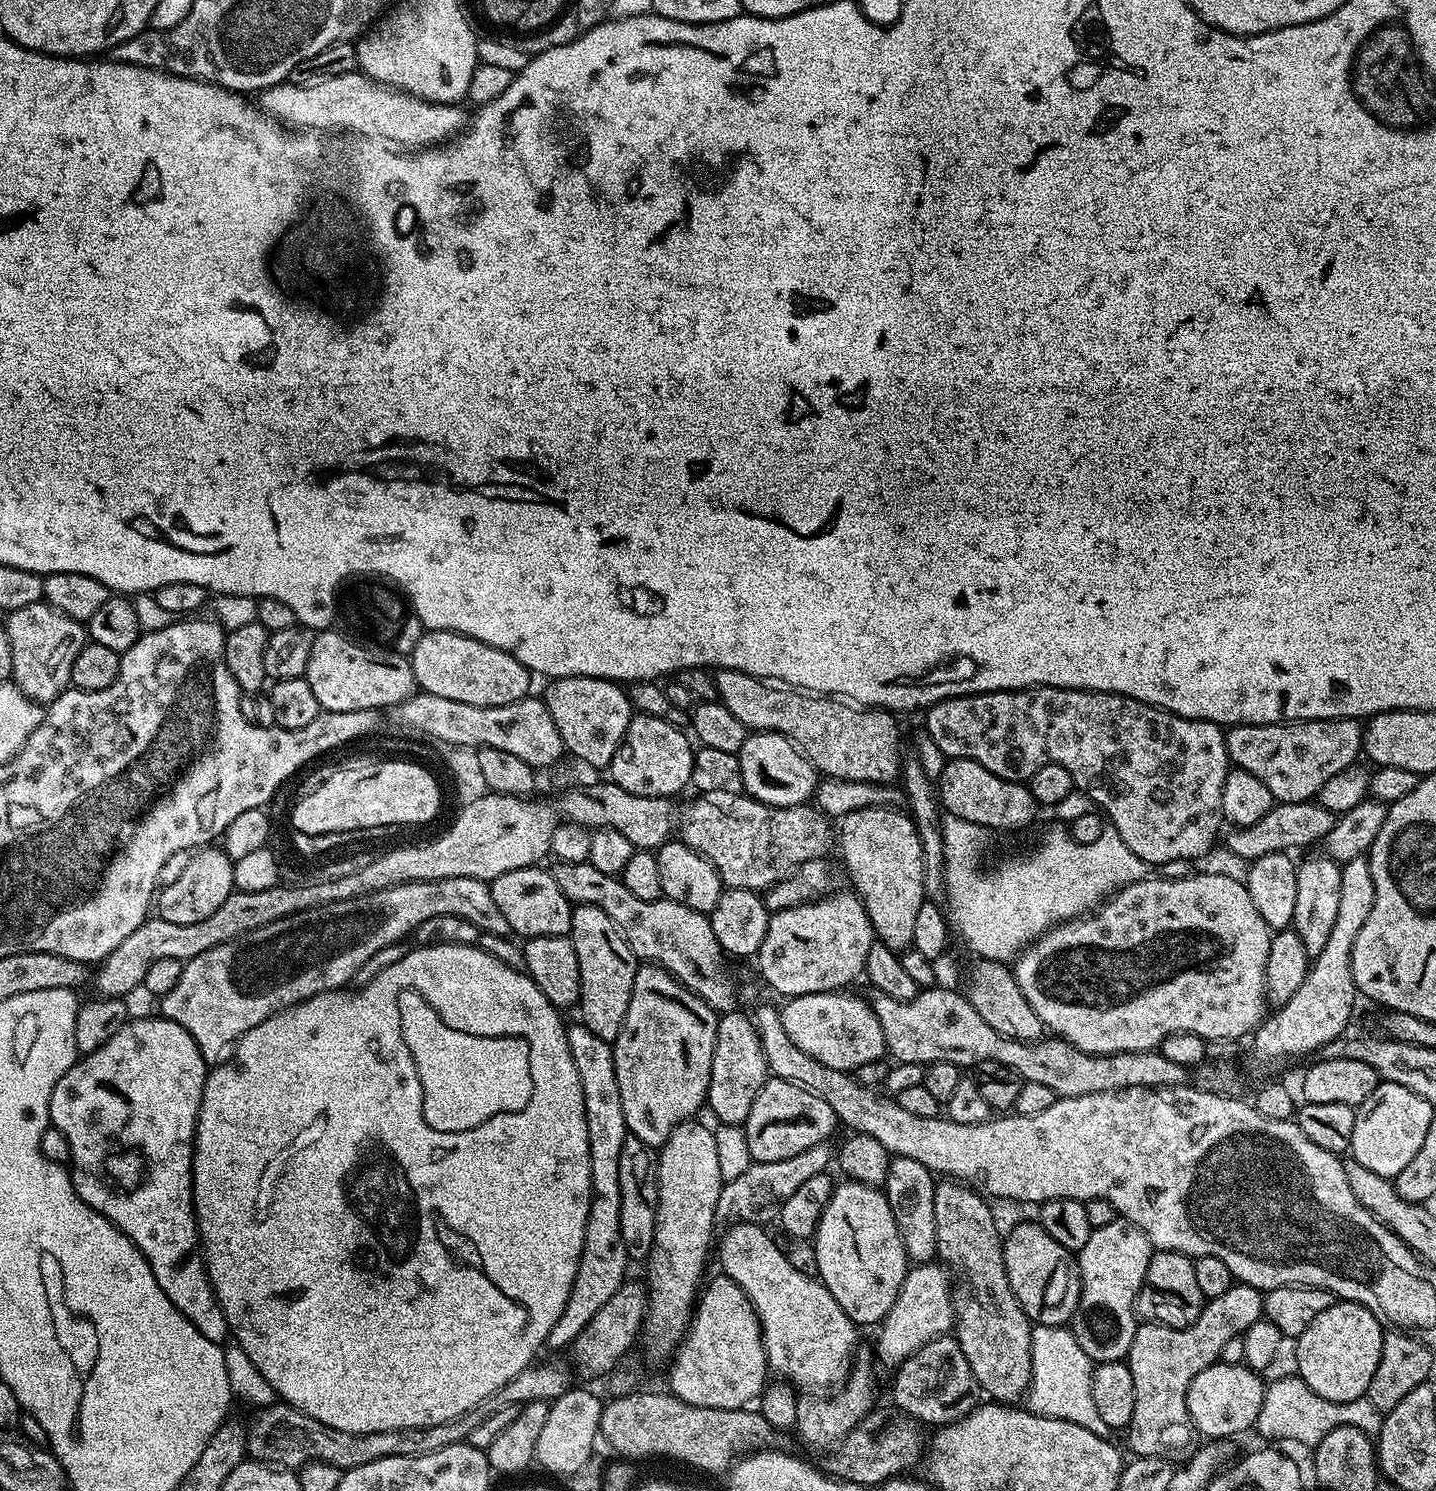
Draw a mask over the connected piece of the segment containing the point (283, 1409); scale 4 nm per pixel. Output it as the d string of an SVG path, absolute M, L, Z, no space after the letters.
M533 1362L524 1368L506 1386L499 1388L490 1398L482 1398L478 1406L466 1410L453 1420L442 1422L438 1426L426 1426L425 1428L403 1428L397 1432L347 1432L346 1430L334 1430L327 1428L322 1422L302 1414L298 1409L291 1408L286 1403L275 1402L267 1407L261 1407L256 1412L257 1416L252 1421L247 1421L248 1430L248 1456L253 1460L259 1460L262 1464L271 1464L285 1470L299 1470L305 1464L313 1464L315 1460L321 1460L327 1464L338 1466L341 1470L366 1466L366 1462L378 1462L378 1458L390 1458L391 1456L421 1456L422 1454L434 1454L434 1450L442 1450L446 1446L454 1446L467 1441L470 1430L474 1430L490 1414L502 1410L511 1404L523 1406L533 1404L539 1400L551 1402L562 1398L573 1388L574 1372L567 1363L564 1364L540 1364Z

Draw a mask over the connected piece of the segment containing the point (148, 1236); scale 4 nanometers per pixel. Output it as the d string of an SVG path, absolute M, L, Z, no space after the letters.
M159 1014L148 1016L145 1020L132 1018L116 1031L114 1038L110 1038L110 1042L98 1046L98 1050L77 1059L76 1063L70 1066L70 1070L66 1070L66 1074L58 1078L54 1086L54 1094L50 1094L48 1118L51 1127L62 1130L62 1134L66 1134L66 1142L70 1142L70 1154L72 1155L70 1175L74 1190L82 1198L82 1202L98 1210L98 1214L102 1214L115 1228L119 1228L132 1239L136 1249L146 1258L150 1270L154 1270L154 1278L158 1278L158 1286L166 1290L166 1298L170 1298L170 1302L178 1306L178 1310L195 1326L198 1334L202 1334L202 1338L210 1338L210 1342L223 1345L230 1336L228 1323L222 1314L222 1306L216 1300L212 1284L208 1281L200 1232L196 1229L196 1208L192 1204L192 1142L196 1138L196 1119L202 1106L202 1094L209 1071L209 1064L204 1061L198 1050L198 1042L194 1042L194 1038L190 1038L188 1031L178 1026L178 1022L168 1020Z

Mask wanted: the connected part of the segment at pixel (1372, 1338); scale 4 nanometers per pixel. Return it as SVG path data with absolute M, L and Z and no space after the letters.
M1340 1300L1334 1302L1318 1318L1302 1330L1302 1334L1295 1337L1296 1344L1296 1368L1301 1380L1314 1390L1322 1398L1330 1402L1354 1402L1358 1397L1365 1395L1370 1386L1370 1378L1374 1378L1374 1370L1378 1370L1378 1358L1382 1354L1382 1342L1384 1341L1385 1329L1382 1325L1381 1317L1370 1314L1366 1306L1354 1303L1353 1300Z

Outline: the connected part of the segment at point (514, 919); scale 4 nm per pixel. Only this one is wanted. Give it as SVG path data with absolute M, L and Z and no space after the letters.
M533 866L510 870L490 881L490 887L498 910L502 910L506 922L510 922L512 932L517 937L568 936L571 933L574 905L570 897L560 889L547 867L544 869L544 866Z

